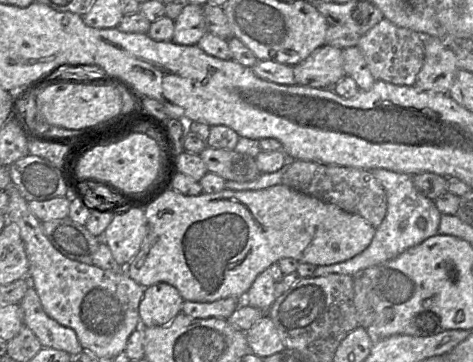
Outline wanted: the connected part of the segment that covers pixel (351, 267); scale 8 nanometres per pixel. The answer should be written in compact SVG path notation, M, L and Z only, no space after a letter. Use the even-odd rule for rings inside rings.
M383 168L373 169L371 172L384 188L387 197L387 212L383 221L375 228L370 244L361 253L339 263L316 266L312 277L330 273L359 275L364 269L393 259L425 239L439 234L438 227L442 214L434 200L424 196L415 188L411 175Z

